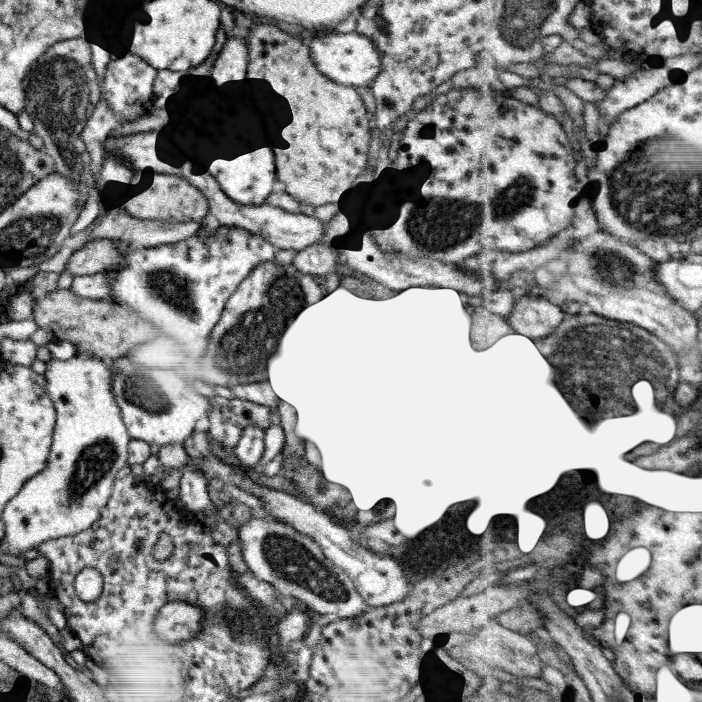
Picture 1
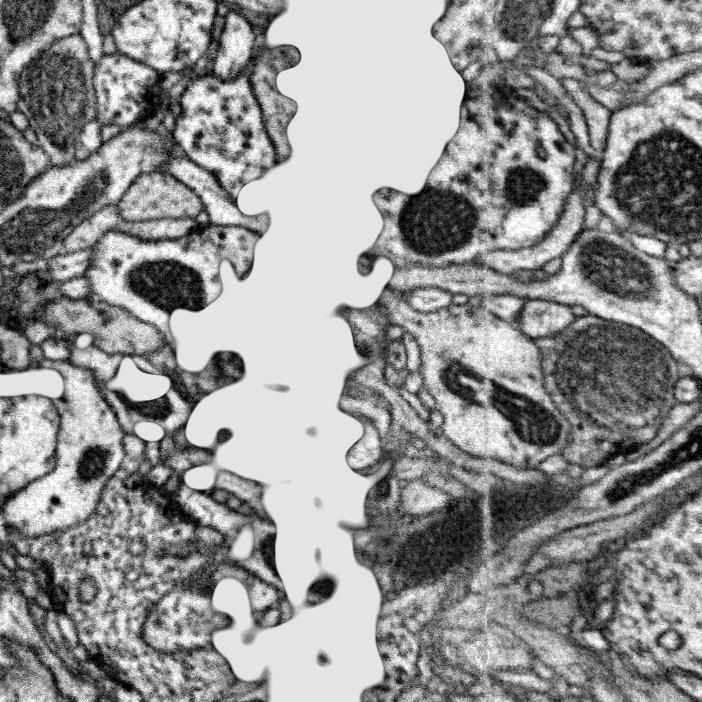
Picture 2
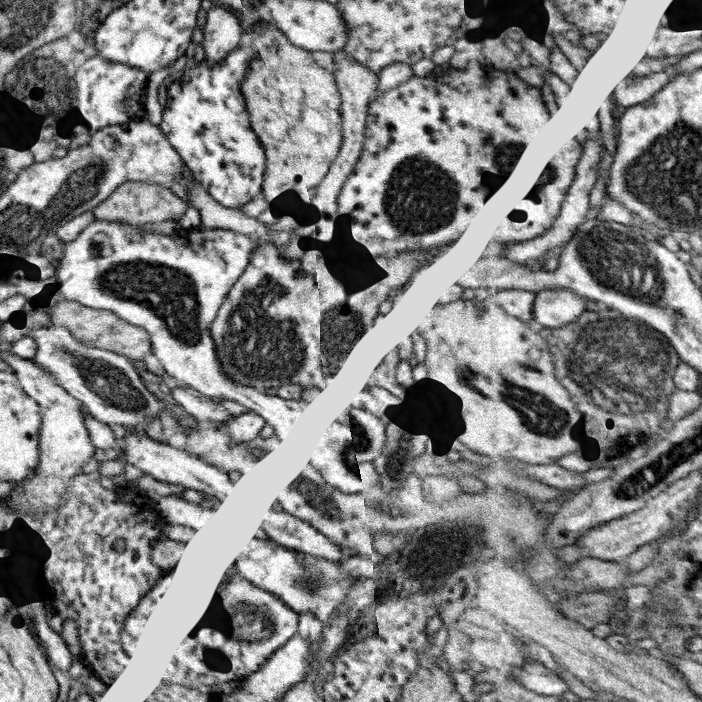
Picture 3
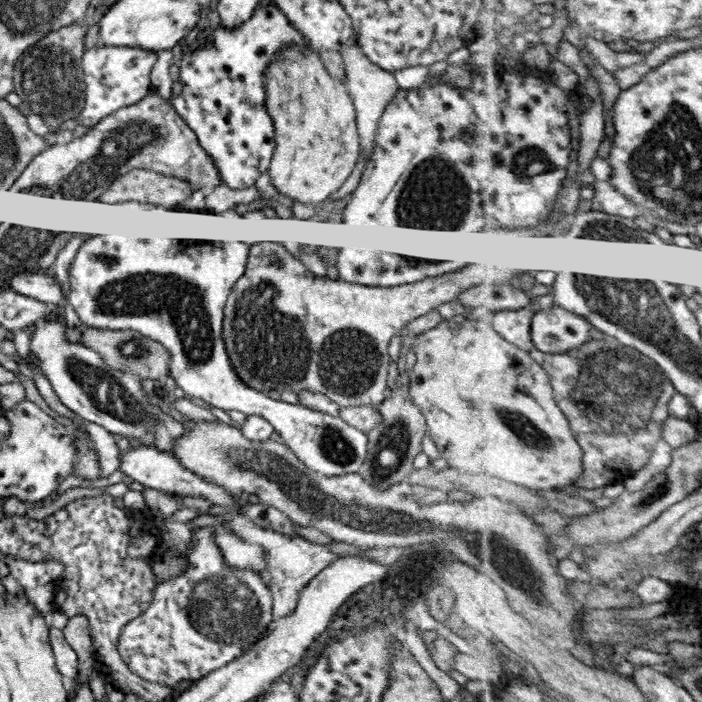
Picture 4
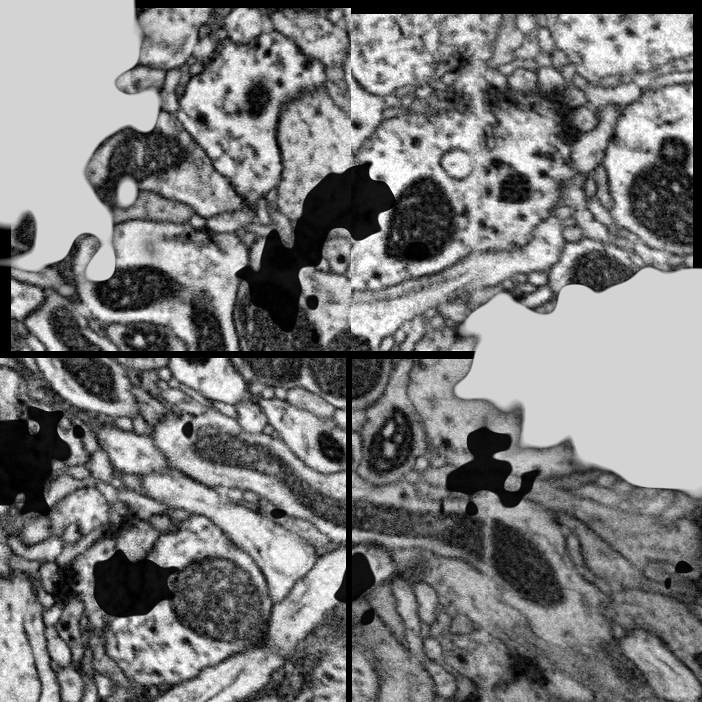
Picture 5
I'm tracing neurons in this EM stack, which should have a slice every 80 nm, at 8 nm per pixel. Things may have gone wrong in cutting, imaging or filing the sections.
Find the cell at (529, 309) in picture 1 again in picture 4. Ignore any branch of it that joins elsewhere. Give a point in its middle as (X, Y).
(555, 331)

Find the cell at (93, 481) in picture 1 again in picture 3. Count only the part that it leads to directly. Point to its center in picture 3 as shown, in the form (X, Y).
(63, 446)

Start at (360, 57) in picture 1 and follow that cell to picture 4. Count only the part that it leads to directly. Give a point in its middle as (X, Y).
(325, 25)

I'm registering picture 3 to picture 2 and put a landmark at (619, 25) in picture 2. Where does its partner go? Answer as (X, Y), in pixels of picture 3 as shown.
(602, 1)

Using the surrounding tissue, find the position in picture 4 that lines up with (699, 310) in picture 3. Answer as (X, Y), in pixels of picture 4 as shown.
(696, 340)

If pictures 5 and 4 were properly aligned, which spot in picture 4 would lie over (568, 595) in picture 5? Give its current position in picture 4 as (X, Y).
(565, 608)

